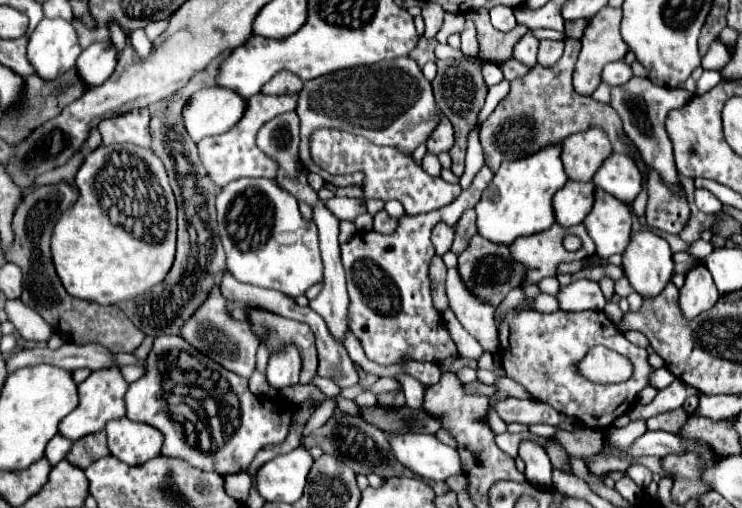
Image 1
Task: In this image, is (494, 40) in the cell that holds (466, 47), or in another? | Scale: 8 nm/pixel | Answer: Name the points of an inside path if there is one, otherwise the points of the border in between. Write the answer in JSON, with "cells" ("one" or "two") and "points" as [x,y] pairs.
{"cells":"two","points":[[471,19],[475,24],[476,38],[479,42],[479,52],[476,54],[474,58]]}

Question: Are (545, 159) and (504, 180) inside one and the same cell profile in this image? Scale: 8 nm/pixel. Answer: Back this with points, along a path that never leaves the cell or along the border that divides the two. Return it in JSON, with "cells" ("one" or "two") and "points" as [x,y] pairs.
{"cells":"one","points":[[511,177]]}

